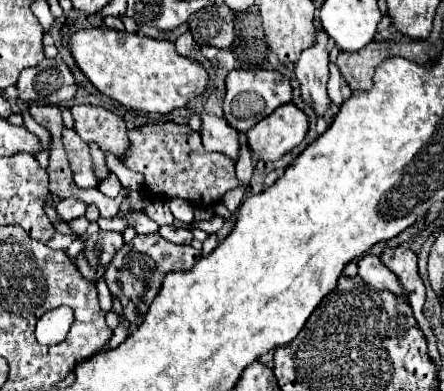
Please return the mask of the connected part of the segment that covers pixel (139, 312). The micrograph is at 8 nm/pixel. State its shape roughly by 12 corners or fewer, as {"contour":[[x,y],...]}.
{"contour":[[136,235],[114,253],[104,279],[124,319],[140,325],[170,271],[200,253]]}

